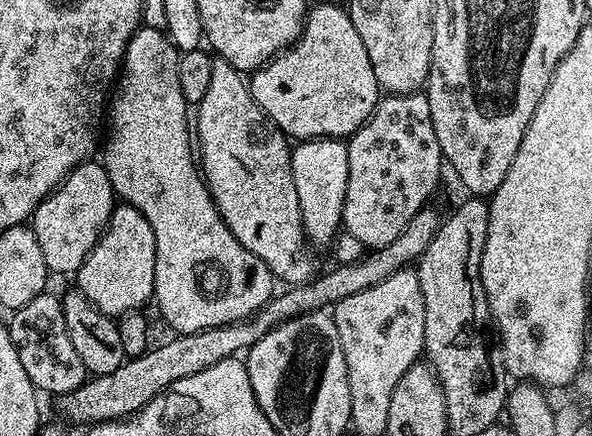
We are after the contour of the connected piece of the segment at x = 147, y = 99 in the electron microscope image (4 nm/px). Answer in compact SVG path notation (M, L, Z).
M141 25L130 37L124 50L122 74L110 99L106 138L102 143L102 162L110 177L112 190L123 202L138 209L138 213L142 213L142 217L146 217L154 229L154 304L160 310L161 317L173 327L173 332L185 335L252 318L260 308L267 307L273 298L274 276L262 257L254 257L254 253L250 253L250 249L246 249L242 241L230 233L212 200L208 184L204 182L194 154L190 105L186 97L182 97L182 89L178 85L180 56L181 52L177 51L164 31Z

